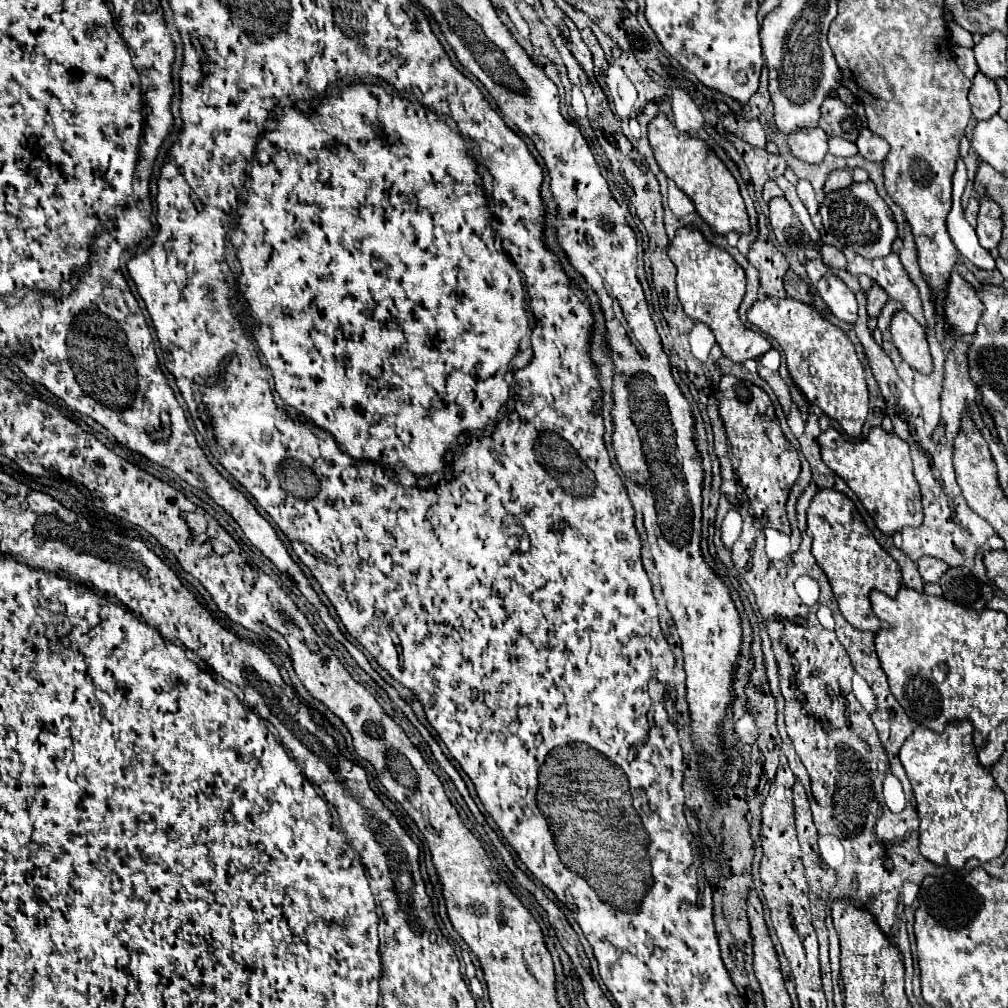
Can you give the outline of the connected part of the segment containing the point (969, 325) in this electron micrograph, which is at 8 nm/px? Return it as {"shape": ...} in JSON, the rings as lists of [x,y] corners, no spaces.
{"shape":[[[952,272],[944,300],[944,312],[946,324],[950,326],[956,338],[964,334],[974,334],[976,324],[984,310],[982,306],[984,304],[980,302],[980,298],[976,298],[976,290],[962,276]]]}

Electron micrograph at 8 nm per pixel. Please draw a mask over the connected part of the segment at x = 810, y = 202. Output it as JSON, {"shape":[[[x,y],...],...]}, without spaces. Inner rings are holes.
{"shape":[[[800,180],[796,184],[796,190],[798,190],[798,198],[804,202],[804,206],[810,212],[810,216],[816,216],[818,214],[818,202],[816,202],[816,194],[814,194],[814,188],[810,186],[810,182]]]}

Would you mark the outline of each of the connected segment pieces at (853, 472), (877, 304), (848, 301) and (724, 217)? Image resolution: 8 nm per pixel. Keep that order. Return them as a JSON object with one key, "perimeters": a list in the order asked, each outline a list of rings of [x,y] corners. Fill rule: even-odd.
{"perimeters":[[[[876,426],[864,440],[850,442],[836,428],[828,428],[820,434],[818,442],[824,464],[854,490],[858,500],[874,518],[876,526],[886,536],[892,536],[906,526],[922,524],[922,494],[912,472],[910,448],[902,438]]],[[[874,284],[868,292],[866,292],[866,300],[868,300],[868,316],[878,316],[880,314],[880,310],[882,310],[882,306],[884,306],[884,302],[888,300],[888,296],[886,296],[886,292],[878,286],[878,284]]],[[[826,272],[820,278],[816,290],[836,318],[840,318],[844,322],[850,322],[850,324],[856,322],[858,306],[856,306],[854,292],[838,276],[834,276],[832,272]]],[[[658,114],[648,122],[648,138],[662,172],[670,180],[674,180],[684,194],[690,196],[700,218],[708,226],[712,226],[716,234],[728,234],[728,232],[748,234],[750,232],[746,204],[740,196],[738,182],[704,140],[692,138],[690,134],[680,132],[664,114]]]]}

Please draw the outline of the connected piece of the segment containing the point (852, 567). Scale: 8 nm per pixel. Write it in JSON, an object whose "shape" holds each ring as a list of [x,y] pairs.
{"shape":[[[820,490],[808,508],[808,532],[812,534],[812,556],[830,580],[842,616],[858,630],[878,632],[880,620],[870,606],[870,590],[896,596],[902,588],[902,572],[898,562],[880,548],[870,528],[864,524],[854,502],[836,490]]]}

